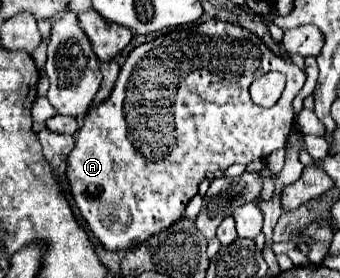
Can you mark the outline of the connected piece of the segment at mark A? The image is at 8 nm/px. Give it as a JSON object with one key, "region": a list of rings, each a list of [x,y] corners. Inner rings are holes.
{"region":[[[207,19],[205,23],[193,27],[193,29],[177,29],[171,33],[165,33],[153,41],[147,41],[139,47],[135,47],[125,65],[119,71],[119,79],[113,87],[113,93],[107,101],[103,101],[97,109],[89,109],[83,127],[79,129],[79,133],[75,135],[75,147],[67,157],[67,181],[69,181],[69,189],[71,189],[71,197],[79,209],[79,213],[83,215],[87,227],[91,229],[91,233],[99,239],[99,243],[107,249],[107,251],[125,251],[125,249],[133,249],[139,243],[147,241],[149,237],[161,233],[163,229],[171,227],[175,221],[179,221],[185,213],[187,203],[193,199],[193,195],[197,195],[199,183],[207,177],[207,173],[211,171],[225,171],[229,165],[235,163],[243,163],[249,165],[251,161],[259,159],[259,157],[269,157],[269,153],[283,149],[287,143],[287,135],[293,129],[293,99],[295,95],[301,91],[305,83],[305,73],[289,59],[289,57],[281,57],[275,55],[271,49],[267,49],[265,43],[259,41],[257,35],[253,35],[251,31],[233,25],[229,21],[219,21],[219,19]],[[267,71],[281,71],[287,77],[287,85],[285,91],[281,95],[281,99],[277,101],[277,105],[273,105],[273,109],[263,109],[259,105],[255,105],[251,101],[249,95],[249,85],[261,77]]]}

